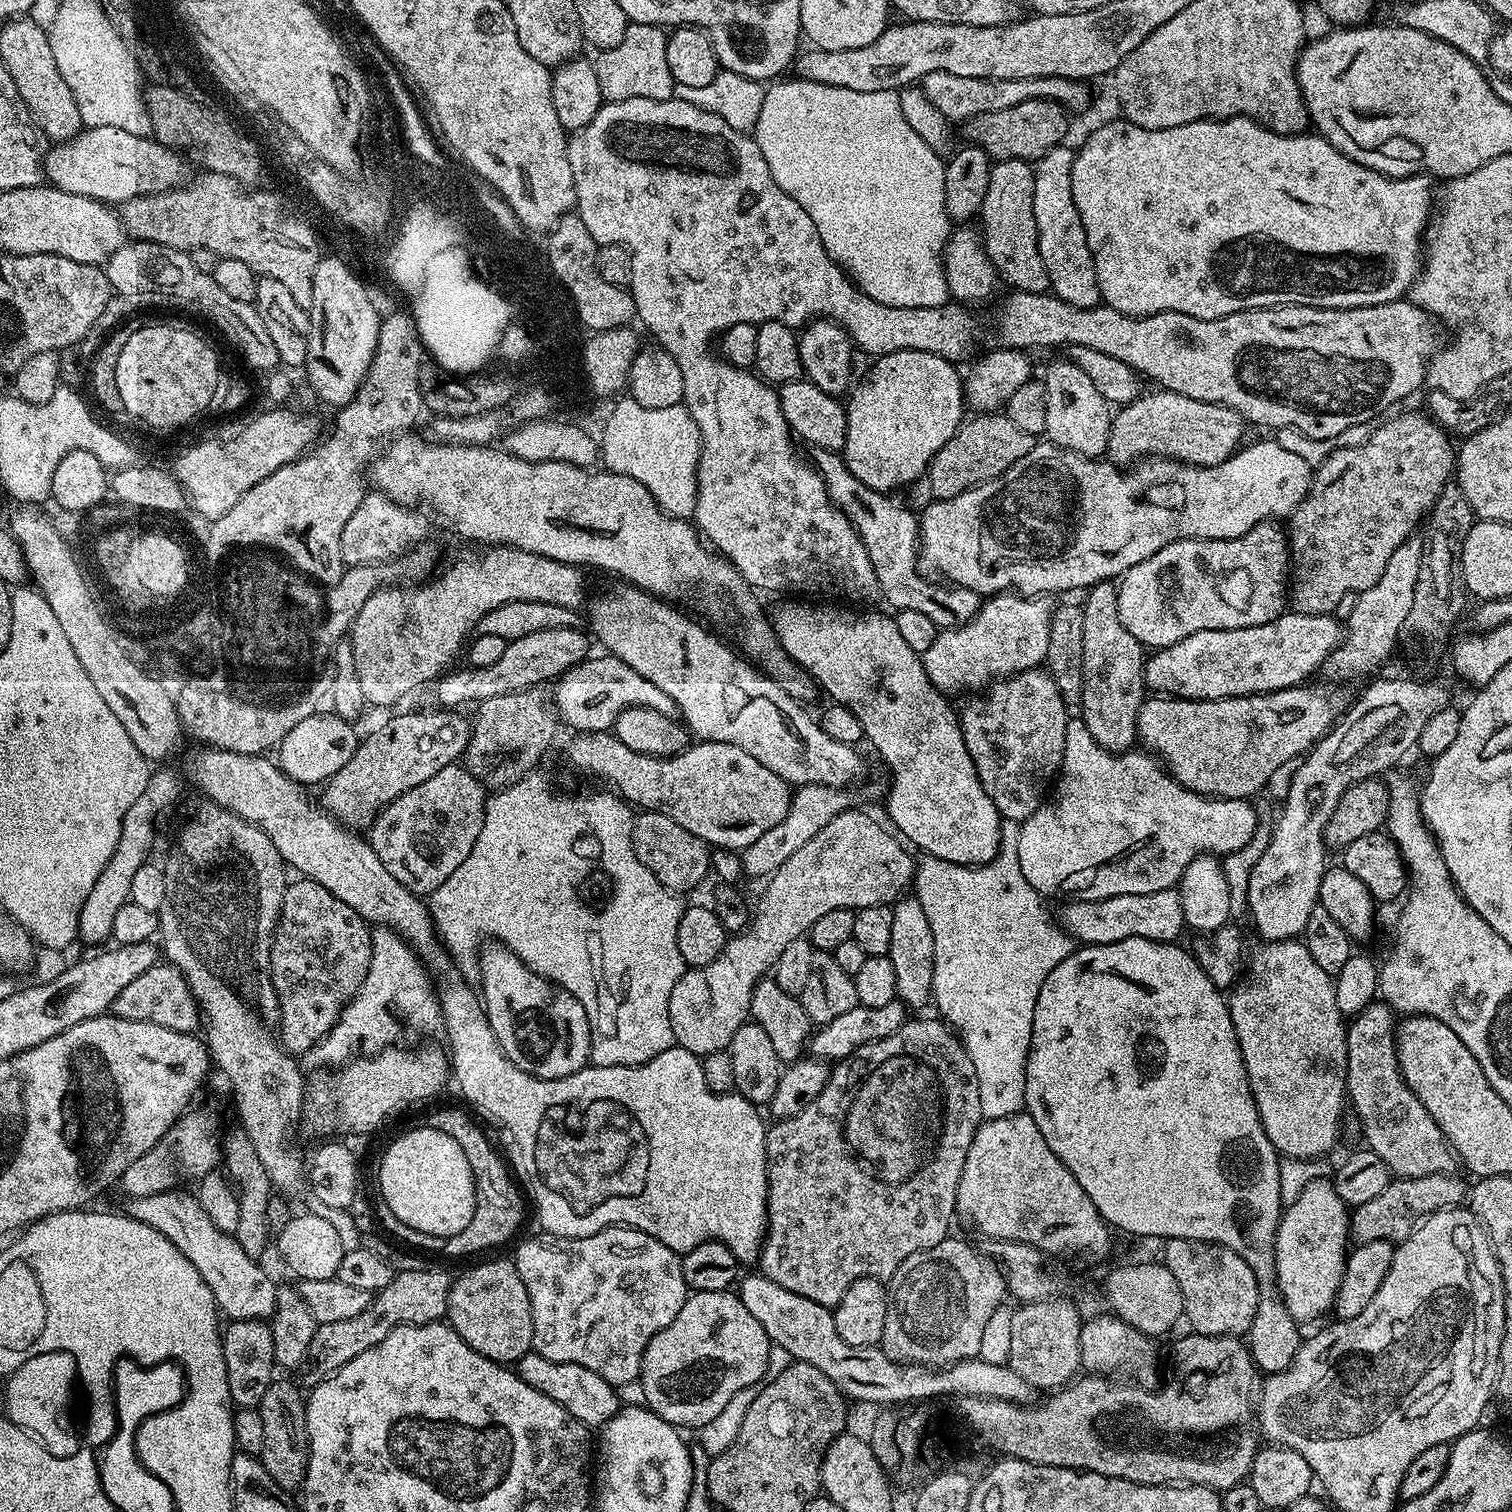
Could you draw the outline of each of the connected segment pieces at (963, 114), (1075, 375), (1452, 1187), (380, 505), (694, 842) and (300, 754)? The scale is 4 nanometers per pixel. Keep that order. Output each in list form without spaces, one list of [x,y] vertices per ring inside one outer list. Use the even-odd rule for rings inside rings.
[[[935,72],[926,74],[922,81],[926,98],[950,122],[963,122],[971,116],[990,114],[994,110],[1010,110],[1018,106],[1018,102],[1031,100],[1054,100],[1066,110],[1079,113],[1087,107],[1090,99],[1090,88],[1087,83],[1079,80],[1067,80],[1061,76],[1043,76],[1029,80],[1002,80],[993,82],[982,78],[962,78],[958,74]]]
[[[1061,358],[1056,360],[1042,375],[1042,383],[1046,390],[1046,436],[1057,448],[1065,448],[1071,452],[1077,452],[1083,456],[1100,458],[1108,451],[1110,442],[1110,426],[1112,425],[1113,409],[1106,398],[1098,394],[1098,389],[1094,387],[1094,382],[1083,370],[1078,370],[1071,360]]]
[[[1452,1172],[1426,1174],[1422,1178],[1393,1179],[1382,1194],[1374,1194],[1370,1202],[1362,1202],[1351,1209],[1351,1235],[1362,1244],[1375,1240],[1405,1240],[1429,1216],[1443,1208],[1463,1205],[1469,1192],[1469,1185],[1464,1185]]]
[[[379,490],[365,491],[362,502],[342,530],[340,549],[345,565],[378,564],[391,561],[391,556],[403,557],[425,539],[428,524],[411,507],[396,504]]]
[[[641,811],[632,822],[632,841],[638,862],[642,862],[642,866],[672,892],[685,894],[710,876],[710,845],[690,834],[690,830],[678,826],[674,818],[666,818],[666,814]]]
[[[317,714],[302,718],[302,722],[298,722],[298,726],[294,726],[294,730],[290,730],[290,734],[286,734],[286,738],[278,745],[280,768],[299,784],[319,785],[322,778],[333,776],[336,771],[342,770],[342,766],[346,766],[346,762],[350,762],[358,743],[358,735],[356,736],[352,728],[355,727],[349,721],[335,714]]]

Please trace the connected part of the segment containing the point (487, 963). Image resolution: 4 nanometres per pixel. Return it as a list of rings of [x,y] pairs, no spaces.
[[[489,944],[492,945],[489,948],[487,945],[478,956],[479,991],[490,1030],[494,1030],[494,1038],[510,1062],[514,1062],[518,1070],[543,1080],[566,1078],[589,1067],[592,1035],[582,1002],[559,984],[527,968],[524,961],[503,944]]]

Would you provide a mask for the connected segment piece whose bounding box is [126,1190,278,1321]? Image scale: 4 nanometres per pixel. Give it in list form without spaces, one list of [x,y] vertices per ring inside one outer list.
[[[169,1190],[159,1192],[153,1196],[134,1196],[127,1201],[127,1215],[138,1222],[146,1222],[146,1226],[154,1226],[190,1262],[194,1262],[194,1270],[202,1274],[206,1286],[216,1299],[217,1309],[229,1321],[234,1320],[262,1320],[267,1321],[273,1310],[276,1308],[277,1281],[274,1282],[262,1269],[257,1261],[242,1246],[238,1246],[235,1235],[230,1232],[218,1230],[214,1222],[210,1222],[210,1214],[200,1205],[199,1199],[195,1195],[187,1196],[184,1190]]]

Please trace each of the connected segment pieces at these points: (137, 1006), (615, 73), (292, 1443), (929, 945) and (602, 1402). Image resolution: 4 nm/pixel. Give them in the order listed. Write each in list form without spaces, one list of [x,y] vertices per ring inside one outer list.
[[[158,962],[146,970],[146,974],[134,978],[130,986],[122,989],[122,994],[114,998],[110,1009],[111,1015],[121,1016],[134,1022],[154,1022],[170,1030],[195,1033],[196,1027],[202,1024],[200,1005],[192,997],[186,978],[176,967],[167,962]]]
[[[634,24],[626,26],[626,38],[618,46],[605,48],[594,60],[598,74],[598,90],[602,90],[605,102],[629,100],[630,98],[650,98],[651,100],[673,99],[675,82],[666,63],[666,42],[668,32],[658,24]]]
[[[273,1379],[272,1385],[262,1394],[259,1412],[262,1418],[263,1439],[260,1460],[270,1470],[270,1478],[282,1490],[299,1489],[304,1483],[308,1464],[308,1430],[305,1416],[305,1397],[288,1380]]]
[[[908,894],[891,905],[894,922],[887,956],[894,962],[894,982],[897,997],[909,1009],[920,1008],[932,1000],[934,978],[934,934],[930,934],[930,922],[926,922],[926,910],[922,910],[915,895]]]
[[[535,1350],[516,1361],[514,1371],[526,1382],[526,1386],[534,1386],[546,1398],[554,1398],[562,1410],[574,1414],[578,1422],[587,1424],[589,1429],[596,1430],[608,1421],[622,1407],[622,1401],[616,1397],[617,1389],[602,1374],[594,1374],[594,1370],[586,1370],[586,1366],[578,1366],[574,1362],[550,1362],[550,1358],[542,1358]]]

